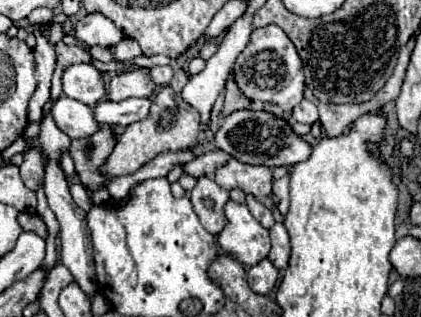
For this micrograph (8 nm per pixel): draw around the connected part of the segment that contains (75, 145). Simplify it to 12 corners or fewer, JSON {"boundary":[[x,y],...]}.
{"boundary":[[103,126],[71,142],[71,158],[85,188],[101,188],[99,166],[115,146]]}

